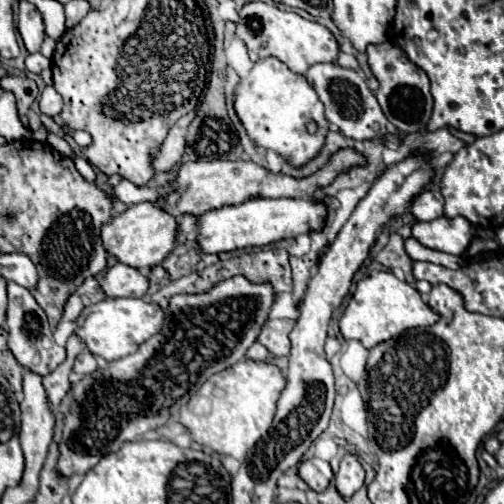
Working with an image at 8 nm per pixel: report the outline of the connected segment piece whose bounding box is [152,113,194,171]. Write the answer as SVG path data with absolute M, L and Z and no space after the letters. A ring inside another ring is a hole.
M188 113L182 119L178 119L176 125L168 131L166 139L160 145L160 151L152 157L152 167L156 171L170 171L172 167L178 165L184 153L184 135L192 119L194 119L194 113Z

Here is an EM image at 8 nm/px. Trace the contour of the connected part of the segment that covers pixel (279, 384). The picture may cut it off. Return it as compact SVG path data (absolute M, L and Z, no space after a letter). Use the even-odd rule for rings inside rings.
M246 359L230 369L224 369L222 373L214 373L214 377L210 377L180 409L178 421L188 429L194 443L242 461L260 437L268 433L284 387L286 381L276 365Z

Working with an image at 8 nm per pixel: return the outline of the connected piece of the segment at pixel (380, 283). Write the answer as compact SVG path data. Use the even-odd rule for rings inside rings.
M380 271L376 275L370 275L362 281L358 281L358 287L348 301L348 307L344 315L340 317L340 333L346 341L360 341L366 349L372 349L374 345L382 341L390 341L392 337L398 337L406 329L414 327L430 327L440 317L422 301L420 293L410 287L408 283L396 279L394 273Z

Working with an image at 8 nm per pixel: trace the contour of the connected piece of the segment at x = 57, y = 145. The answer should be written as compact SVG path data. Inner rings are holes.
M48 133L48 139L46 139L58 153L62 153L62 155L66 155L66 157L74 157L74 153L72 153L72 149L68 147L68 143L64 141L64 139L60 139L60 137L56 137L56 135L52 135L52 133Z

